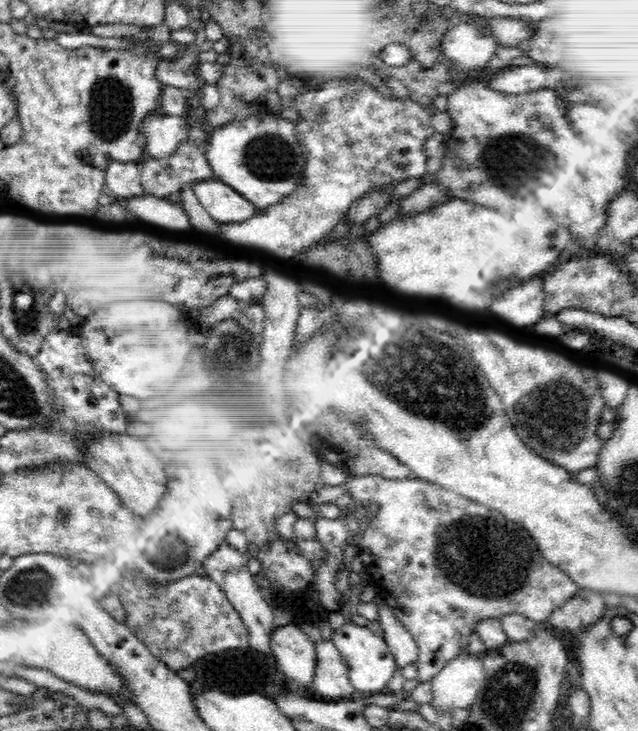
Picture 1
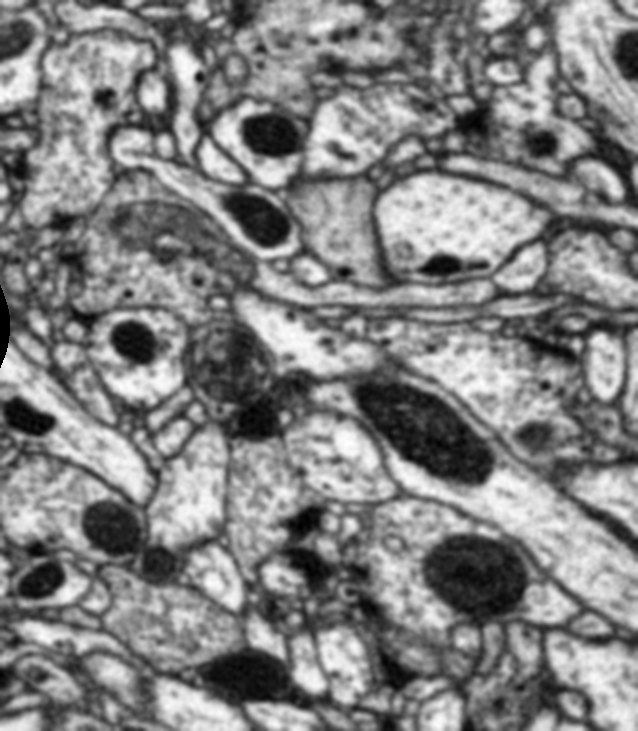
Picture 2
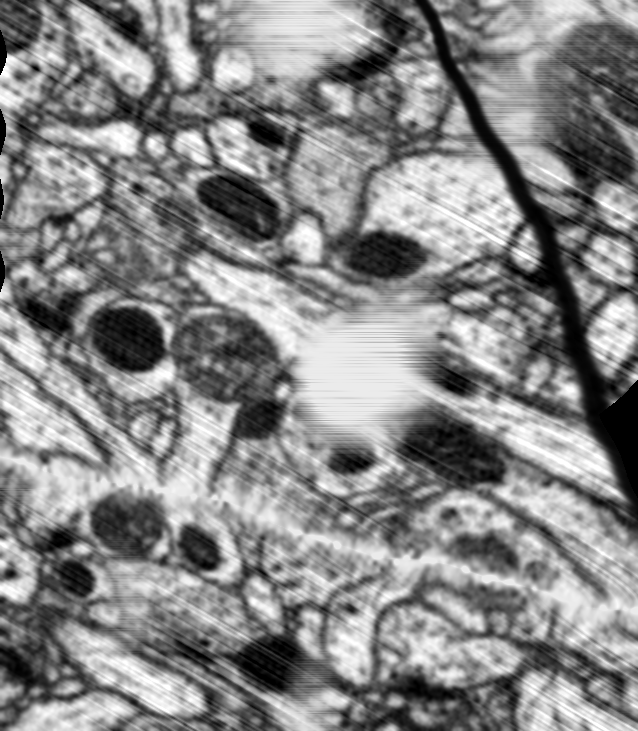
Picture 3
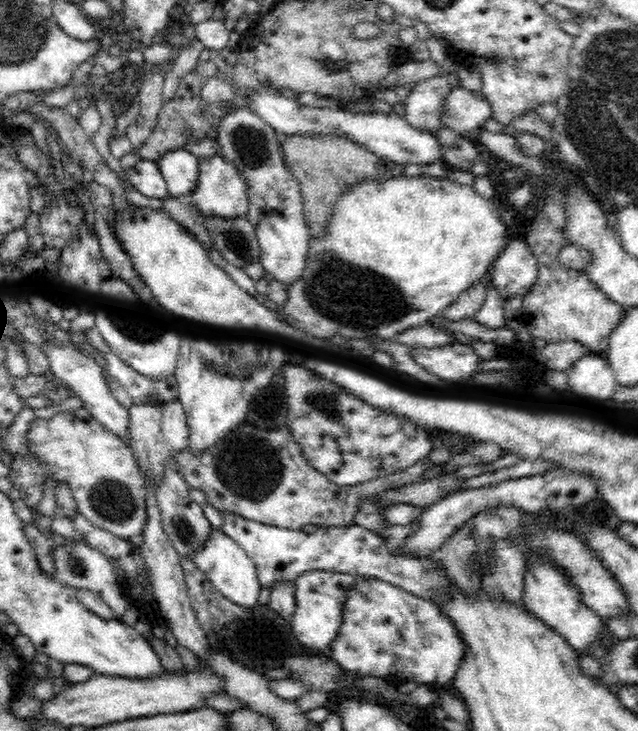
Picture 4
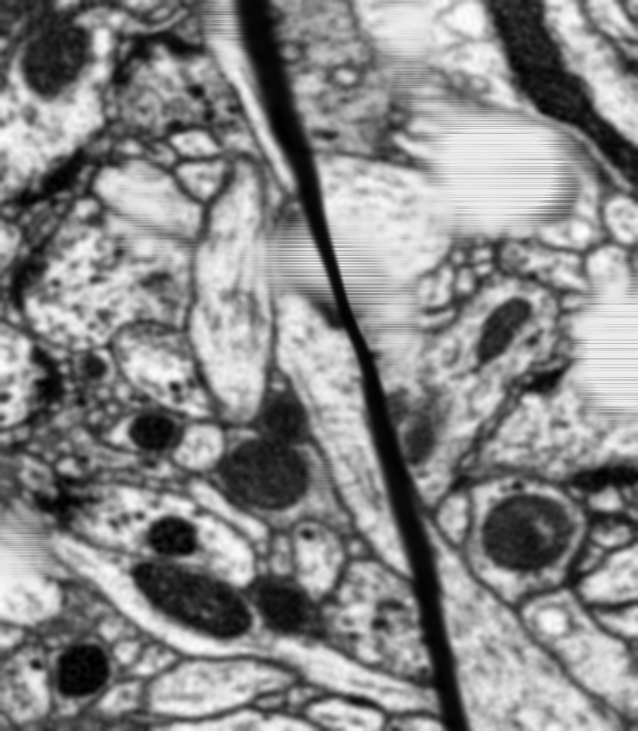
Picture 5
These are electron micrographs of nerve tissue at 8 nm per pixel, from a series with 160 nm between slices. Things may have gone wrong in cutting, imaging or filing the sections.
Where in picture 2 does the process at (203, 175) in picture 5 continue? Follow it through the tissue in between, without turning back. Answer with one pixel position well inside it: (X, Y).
(263, 139)

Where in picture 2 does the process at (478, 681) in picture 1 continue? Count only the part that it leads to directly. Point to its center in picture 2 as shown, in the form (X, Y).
(442, 728)

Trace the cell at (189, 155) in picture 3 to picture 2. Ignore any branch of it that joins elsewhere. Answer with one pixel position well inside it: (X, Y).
(215, 164)

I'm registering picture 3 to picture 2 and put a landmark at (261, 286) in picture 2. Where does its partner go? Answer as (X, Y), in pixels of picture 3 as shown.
(262, 278)

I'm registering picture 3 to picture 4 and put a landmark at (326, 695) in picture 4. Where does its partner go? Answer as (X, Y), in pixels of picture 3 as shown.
(342, 705)

